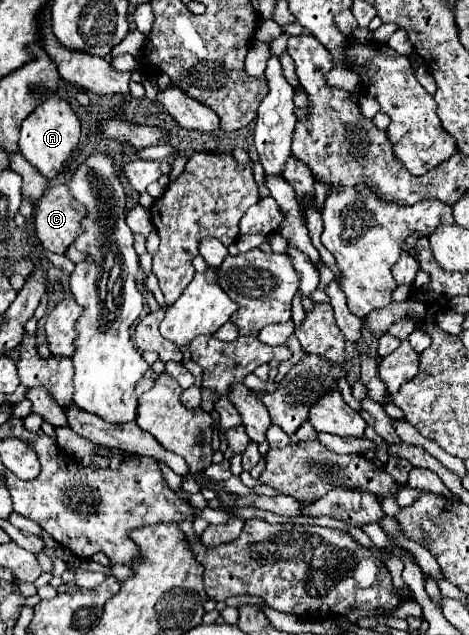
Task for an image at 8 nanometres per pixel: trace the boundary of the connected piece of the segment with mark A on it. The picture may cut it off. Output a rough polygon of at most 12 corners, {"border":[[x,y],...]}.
{"border":[[47,95],[21,125],[19,151],[47,181],[81,137],[69,103]]}

